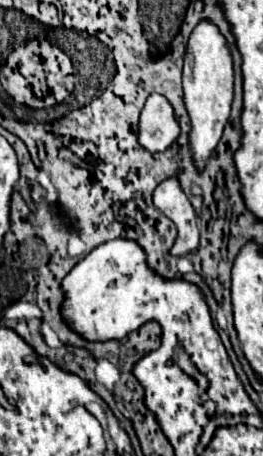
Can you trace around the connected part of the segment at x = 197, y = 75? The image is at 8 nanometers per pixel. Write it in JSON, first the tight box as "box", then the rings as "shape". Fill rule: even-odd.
{"box":[183,22,233,172],"shape":[[[201,22],[189,38],[183,66],[183,94],[185,94],[185,108],[191,118],[191,132],[189,132],[191,156],[195,162],[195,170],[203,172],[207,160],[211,158],[223,136],[223,128],[229,120],[229,110],[233,102],[231,52],[225,44],[225,38],[211,22]]]}

